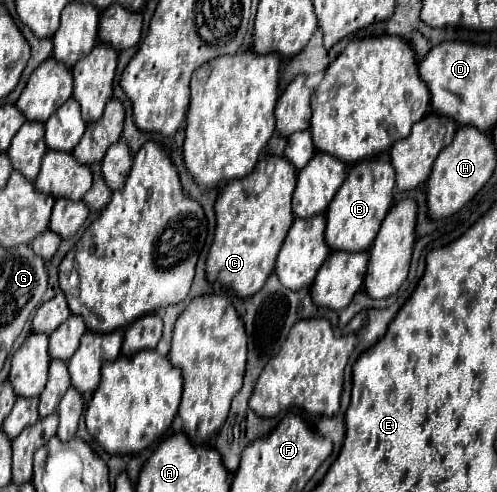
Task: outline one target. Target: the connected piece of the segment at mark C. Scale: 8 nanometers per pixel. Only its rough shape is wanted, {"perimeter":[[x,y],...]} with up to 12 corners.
{"perimeter":[[263,157],[215,201],[209,281],[251,297],[295,219],[297,169]]}

